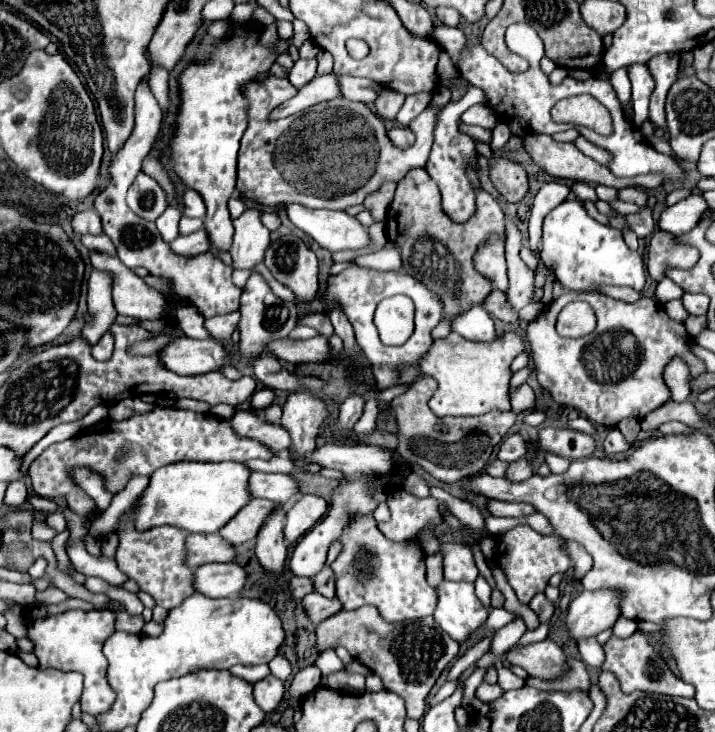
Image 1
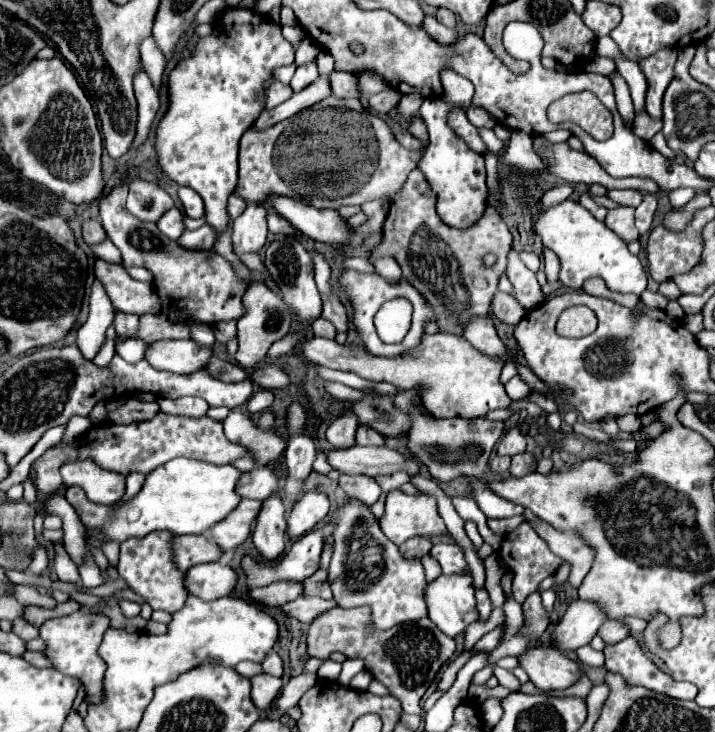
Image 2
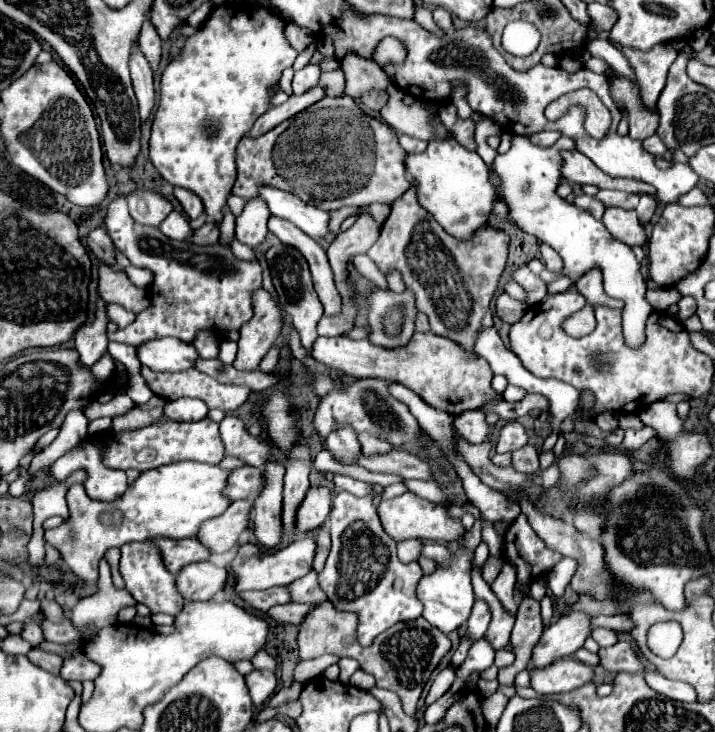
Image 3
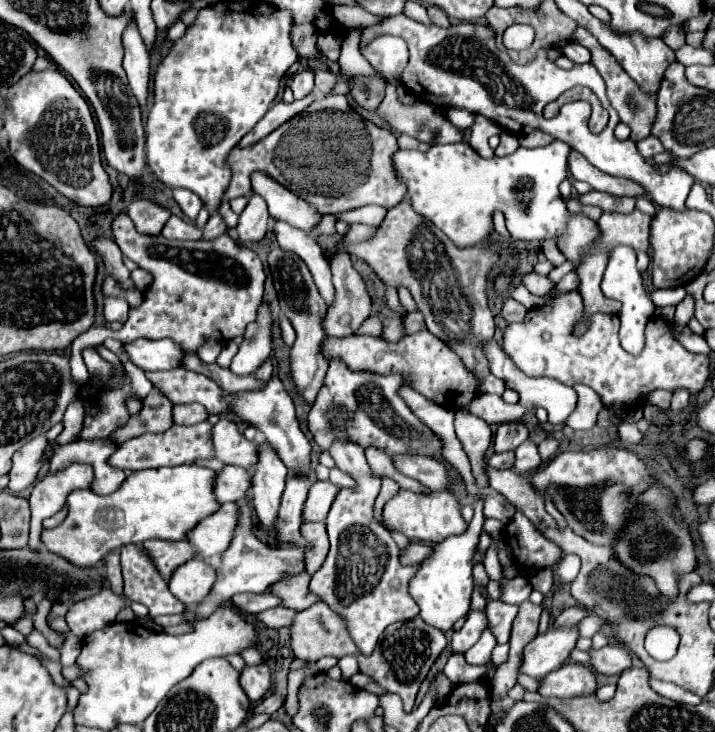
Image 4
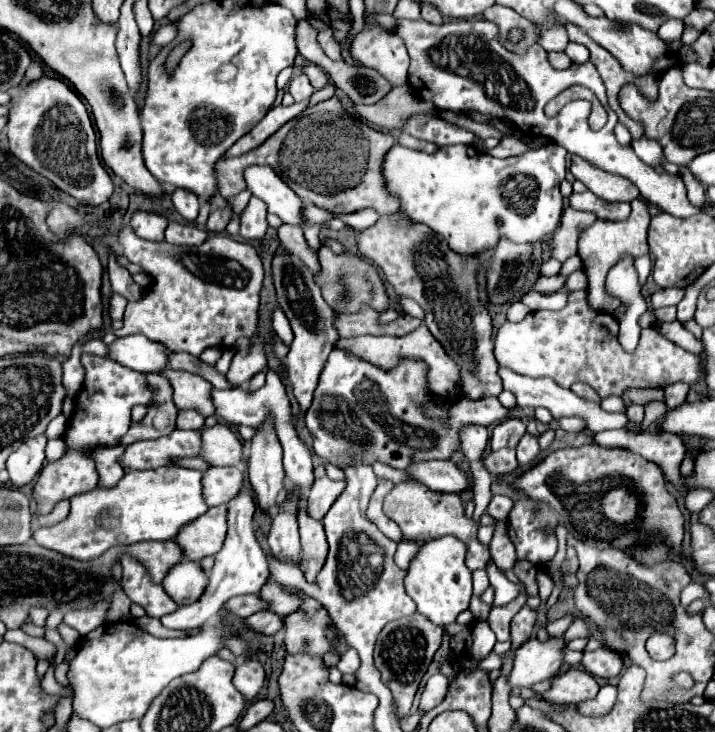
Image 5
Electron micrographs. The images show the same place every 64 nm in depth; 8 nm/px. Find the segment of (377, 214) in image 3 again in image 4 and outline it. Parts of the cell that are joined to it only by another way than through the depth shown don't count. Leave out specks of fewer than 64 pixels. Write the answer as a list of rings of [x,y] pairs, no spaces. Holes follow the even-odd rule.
[[[367,205],[348,212],[336,214],[336,217],[338,221],[347,222],[349,225],[362,223],[369,226],[378,226],[387,212],[388,210],[383,207]]]

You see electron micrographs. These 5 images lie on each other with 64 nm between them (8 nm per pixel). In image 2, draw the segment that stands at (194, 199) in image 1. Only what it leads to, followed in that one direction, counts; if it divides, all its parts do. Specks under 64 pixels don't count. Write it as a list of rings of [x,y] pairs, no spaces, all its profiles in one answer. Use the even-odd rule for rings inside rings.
[[[180,188],[178,196],[184,204],[184,212],[190,218],[202,218],[204,216],[204,202],[192,188]]]

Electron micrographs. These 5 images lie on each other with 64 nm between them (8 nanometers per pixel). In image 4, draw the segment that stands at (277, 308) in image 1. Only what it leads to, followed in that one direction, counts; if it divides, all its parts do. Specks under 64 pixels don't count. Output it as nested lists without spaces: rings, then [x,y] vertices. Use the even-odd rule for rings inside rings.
[[[260,304],[258,318],[246,326],[238,354],[234,356],[230,370],[238,376],[252,374],[272,352],[272,314],[268,304]]]

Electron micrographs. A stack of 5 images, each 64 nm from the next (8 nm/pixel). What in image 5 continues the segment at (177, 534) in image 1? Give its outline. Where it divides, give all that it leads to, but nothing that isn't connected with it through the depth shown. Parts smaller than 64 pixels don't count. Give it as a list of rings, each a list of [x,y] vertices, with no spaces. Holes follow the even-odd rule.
[[[124,554],[120,562],[124,568],[124,576],[122,576],[124,592],[132,602],[140,604],[148,616],[160,618],[164,614],[172,614],[178,608],[178,604],[164,592],[162,584],[152,582],[148,570],[138,560]]]

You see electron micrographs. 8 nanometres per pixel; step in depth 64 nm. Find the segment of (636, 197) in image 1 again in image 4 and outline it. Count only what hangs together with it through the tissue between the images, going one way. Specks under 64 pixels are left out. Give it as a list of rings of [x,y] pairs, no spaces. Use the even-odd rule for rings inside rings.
[[[590,192],[580,196],[580,202],[584,204],[596,204],[600,206],[604,212],[632,212],[636,208],[636,198],[628,198],[628,196],[612,196],[606,192]]]

